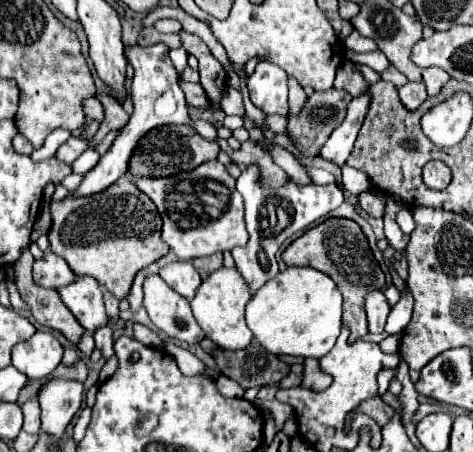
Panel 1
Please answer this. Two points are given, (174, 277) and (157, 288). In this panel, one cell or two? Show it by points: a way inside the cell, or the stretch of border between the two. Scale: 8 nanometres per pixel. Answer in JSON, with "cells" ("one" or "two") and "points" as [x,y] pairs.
{"cells":"two","points":[[159,273],[162,280],[172,290],[175,290],[189,301]]}

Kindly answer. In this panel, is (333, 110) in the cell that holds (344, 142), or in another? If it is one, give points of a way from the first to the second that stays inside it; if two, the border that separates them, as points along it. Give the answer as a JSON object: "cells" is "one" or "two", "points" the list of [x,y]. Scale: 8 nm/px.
{"cells":"two","points":[[318,155],[318,152],[328,141],[332,132],[344,121],[351,98]]}

